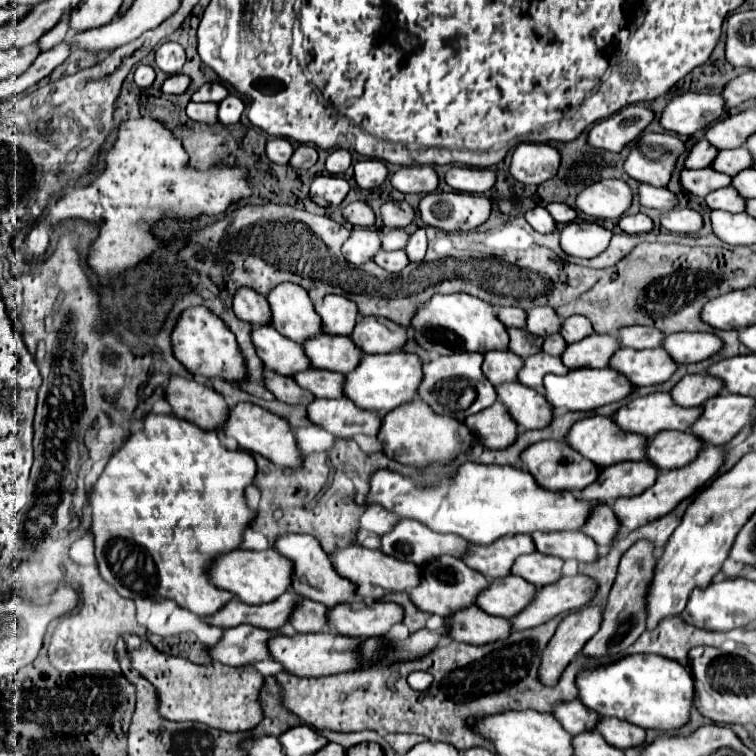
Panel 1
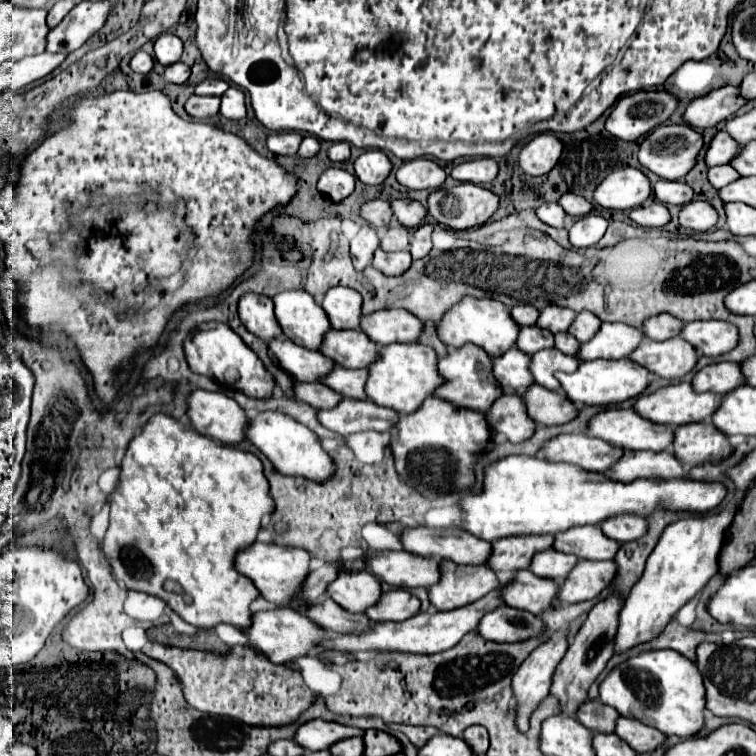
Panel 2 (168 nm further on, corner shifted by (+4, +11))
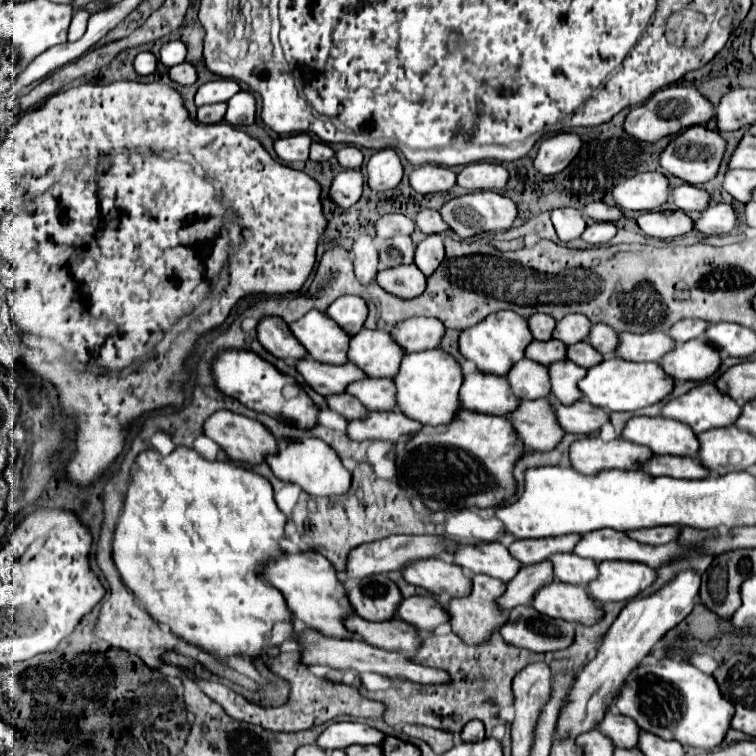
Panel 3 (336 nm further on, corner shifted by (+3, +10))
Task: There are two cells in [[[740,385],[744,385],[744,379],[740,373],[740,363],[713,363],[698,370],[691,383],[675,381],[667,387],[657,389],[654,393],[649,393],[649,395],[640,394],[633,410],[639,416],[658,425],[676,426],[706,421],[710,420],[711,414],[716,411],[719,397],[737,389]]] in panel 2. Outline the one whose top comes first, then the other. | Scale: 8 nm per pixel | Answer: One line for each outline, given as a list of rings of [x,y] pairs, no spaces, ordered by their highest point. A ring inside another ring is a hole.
[[[718,362],[705,365],[695,373],[690,385],[695,392],[716,393],[722,396],[740,385],[744,385],[740,363]]]
[[[675,381],[649,395],[640,394],[636,402],[633,410],[639,416],[658,425],[676,426],[710,420],[711,414],[716,411],[716,406],[719,404],[719,396],[711,392],[695,392],[690,383]]]

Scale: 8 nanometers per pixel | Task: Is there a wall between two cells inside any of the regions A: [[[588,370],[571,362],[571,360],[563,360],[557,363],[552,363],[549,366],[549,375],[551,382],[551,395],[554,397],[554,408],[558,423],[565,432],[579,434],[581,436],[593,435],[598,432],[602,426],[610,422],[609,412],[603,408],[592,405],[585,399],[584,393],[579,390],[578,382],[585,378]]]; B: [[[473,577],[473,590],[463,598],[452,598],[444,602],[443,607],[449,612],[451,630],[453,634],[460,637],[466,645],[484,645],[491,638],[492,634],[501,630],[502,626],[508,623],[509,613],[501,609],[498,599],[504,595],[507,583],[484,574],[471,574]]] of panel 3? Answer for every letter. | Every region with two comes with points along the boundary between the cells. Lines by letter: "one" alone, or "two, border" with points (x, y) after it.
A: two, border (584, 399), (579, 399), (571, 405), (564, 405), (559, 400), (554, 400)
B: one

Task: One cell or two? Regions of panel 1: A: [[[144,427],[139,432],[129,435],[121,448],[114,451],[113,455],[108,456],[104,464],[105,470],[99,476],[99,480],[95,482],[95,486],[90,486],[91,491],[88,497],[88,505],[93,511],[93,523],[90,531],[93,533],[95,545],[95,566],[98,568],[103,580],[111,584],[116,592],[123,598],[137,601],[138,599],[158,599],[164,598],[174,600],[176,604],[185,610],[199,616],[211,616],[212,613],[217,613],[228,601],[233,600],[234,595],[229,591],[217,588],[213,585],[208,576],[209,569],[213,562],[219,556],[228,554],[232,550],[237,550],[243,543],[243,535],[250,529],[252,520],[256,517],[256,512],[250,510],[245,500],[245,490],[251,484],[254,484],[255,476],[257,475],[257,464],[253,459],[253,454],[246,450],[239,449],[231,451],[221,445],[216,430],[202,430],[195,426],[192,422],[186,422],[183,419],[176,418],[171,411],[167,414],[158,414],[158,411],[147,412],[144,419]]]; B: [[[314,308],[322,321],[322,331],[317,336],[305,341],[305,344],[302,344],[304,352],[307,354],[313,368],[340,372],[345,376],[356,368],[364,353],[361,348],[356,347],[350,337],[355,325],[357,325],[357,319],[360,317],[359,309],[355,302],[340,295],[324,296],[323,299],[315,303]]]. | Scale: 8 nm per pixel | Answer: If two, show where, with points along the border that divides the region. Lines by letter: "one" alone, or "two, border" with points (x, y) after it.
A: one
B: two, border (322, 330), (324, 333), (347, 335), (349, 337)

